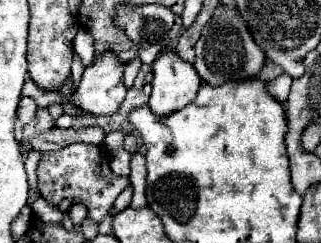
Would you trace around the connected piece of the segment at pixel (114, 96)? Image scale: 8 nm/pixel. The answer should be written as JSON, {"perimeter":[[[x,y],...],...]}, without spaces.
{"perimeter":[[[105,50],[85,68],[75,92],[75,104],[93,114],[113,114],[125,98],[125,64],[113,50]]]}

